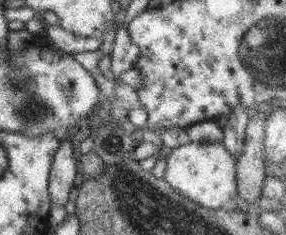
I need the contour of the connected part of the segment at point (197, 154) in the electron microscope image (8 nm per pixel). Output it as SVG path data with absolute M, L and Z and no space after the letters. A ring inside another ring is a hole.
M191 140L187 144L166 151L165 155L167 167L164 179L195 204L213 210L221 210L221 206L237 196L237 162L234 155L224 147L221 141L212 143L212 141Z

